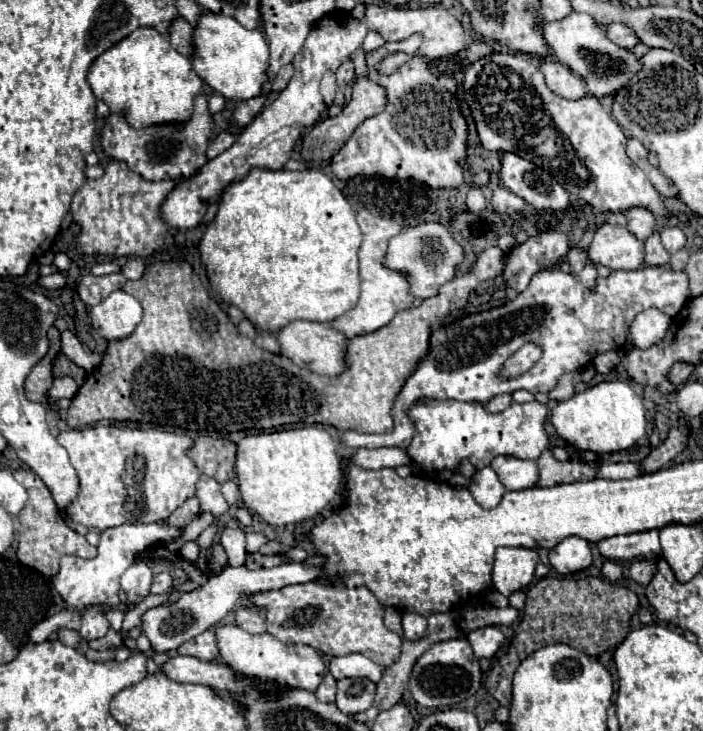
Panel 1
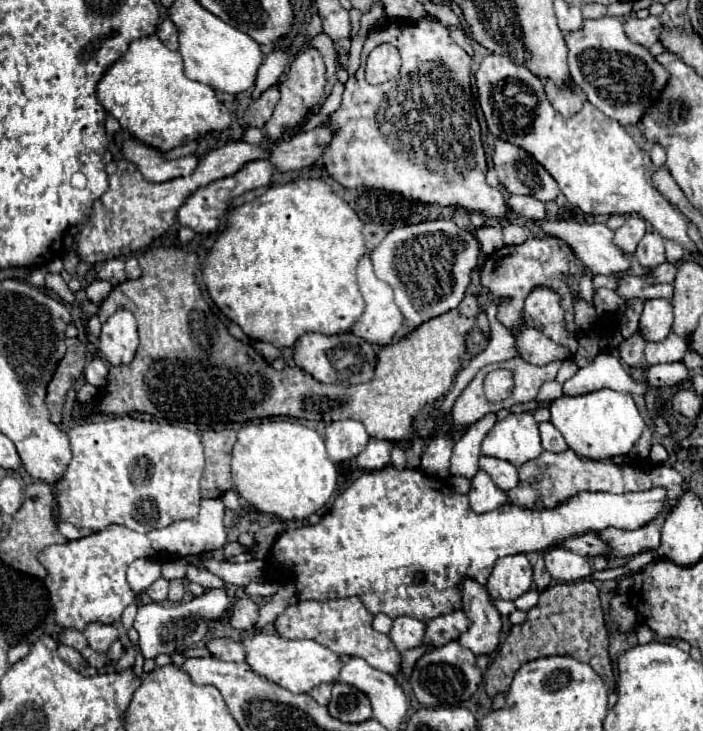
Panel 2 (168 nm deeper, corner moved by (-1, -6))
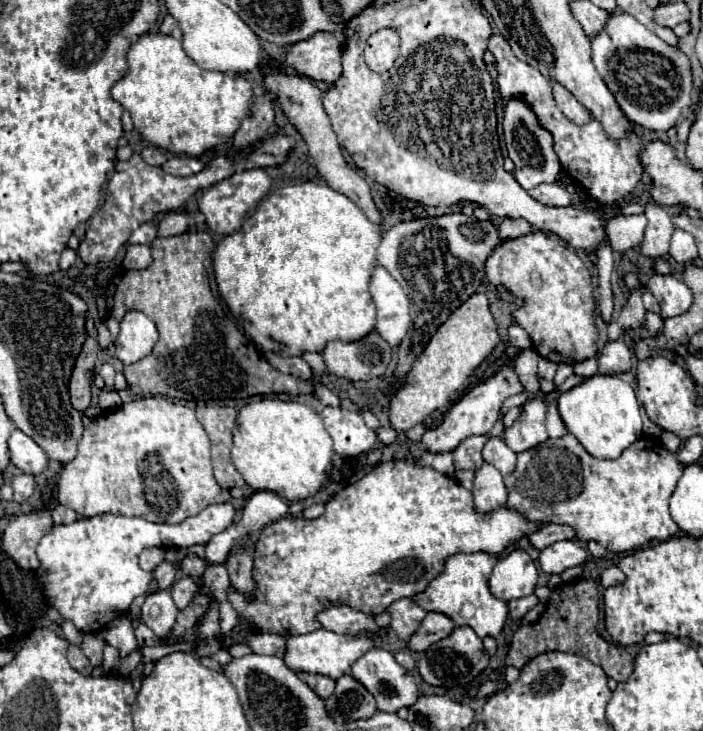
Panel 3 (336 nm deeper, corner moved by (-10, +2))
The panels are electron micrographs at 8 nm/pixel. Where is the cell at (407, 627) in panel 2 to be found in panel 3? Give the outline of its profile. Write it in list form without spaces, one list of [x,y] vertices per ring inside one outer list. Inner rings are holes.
[[[408,598],[396,600],[392,606],[388,606],[388,612],[392,614],[391,630],[404,642],[408,641],[412,634],[419,628],[420,620],[424,620],[426,612]]]

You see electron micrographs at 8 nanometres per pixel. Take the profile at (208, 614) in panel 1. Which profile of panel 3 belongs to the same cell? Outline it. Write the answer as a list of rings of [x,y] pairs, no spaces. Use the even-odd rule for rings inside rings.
[[[158,590],[156,594],[148,596],[144,606],[142,606],[142,614],[140,614],[140,622],[144,618],[144,624],[160,638],[166,640],[176,624],[176,616],[178,616],[178,608],[170,596],[168,590]]]

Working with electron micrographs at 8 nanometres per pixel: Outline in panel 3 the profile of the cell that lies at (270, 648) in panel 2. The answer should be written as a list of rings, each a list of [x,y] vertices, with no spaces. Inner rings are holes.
[[[314,630],[302,636],[286,636],[286,650],[282,654],[284,664],[294,672],[308,672],[308,674],[324,674],[330,678],[340,678],[350,672],[350,666],[360,654],[366,654],[372,648],[372,640],[368,636],[340,636],[330,630]]]

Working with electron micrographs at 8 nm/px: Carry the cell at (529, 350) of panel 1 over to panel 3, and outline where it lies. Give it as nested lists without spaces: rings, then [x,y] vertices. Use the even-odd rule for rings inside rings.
[[[536,230],[514,240],[504,240],[486,260],[486,278],[492,284],[502,284],[516,298],[528,300],[512,312],[512,318],[516,322],[516,316],[528,316],[528,336],[538,354],[550,362],[576,364],[596,352],[598,334],[592,316],[590,272],[556,234]]]

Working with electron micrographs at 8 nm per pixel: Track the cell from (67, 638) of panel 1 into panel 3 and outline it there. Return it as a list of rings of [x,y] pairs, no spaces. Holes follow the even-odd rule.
[[[70,644],[70,648],[68,648],[68,660],[70,660],[72,668],[76,668],[80,674],[90,674],[90,670],[92,670],[90,662],[86,660],[86,656],[84,656],[84,652],[82,652],[80,646]]]

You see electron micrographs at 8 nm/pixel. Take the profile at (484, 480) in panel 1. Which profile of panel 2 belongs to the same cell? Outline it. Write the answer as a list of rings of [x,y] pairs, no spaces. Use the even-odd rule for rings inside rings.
[[[479,470],[475,474],[475,478],[471,480],[471,490],[469,490],[469,506],[473,512],[483,514],[483,512],[491,512],[503,504],[507,504],[507,496],[501,488],[497,488],[493,484],[493,480],[489,478],[487,472]]]

